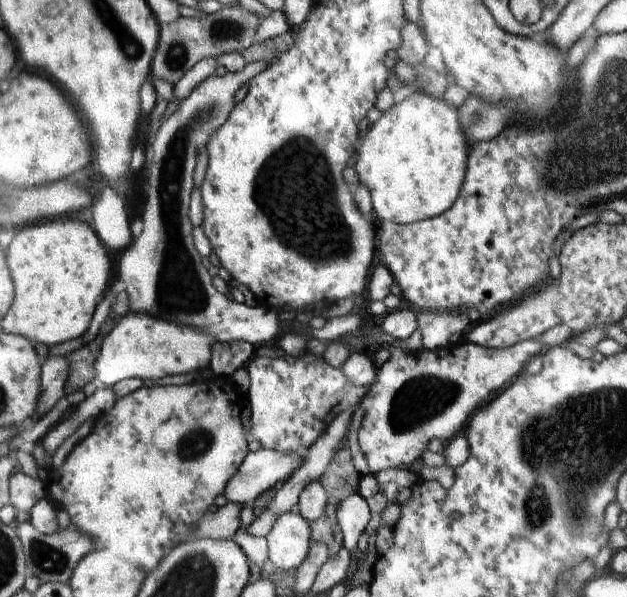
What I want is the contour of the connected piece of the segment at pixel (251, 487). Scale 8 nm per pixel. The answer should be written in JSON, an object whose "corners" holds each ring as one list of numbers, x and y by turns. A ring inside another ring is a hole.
{"corners":[[259,448,249,452,225,486,224,495,230,503,252,507,261,493,277,481,285,481,300,465,303,457,277,450]]}

